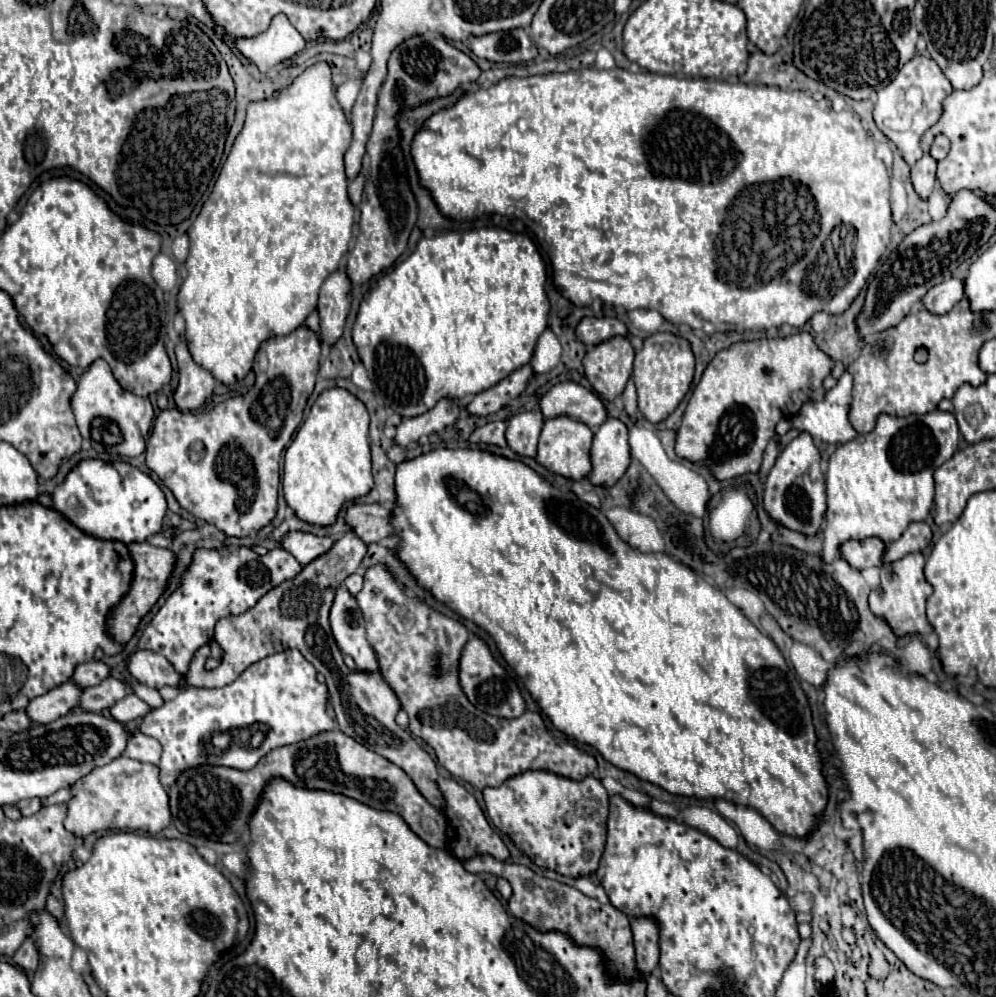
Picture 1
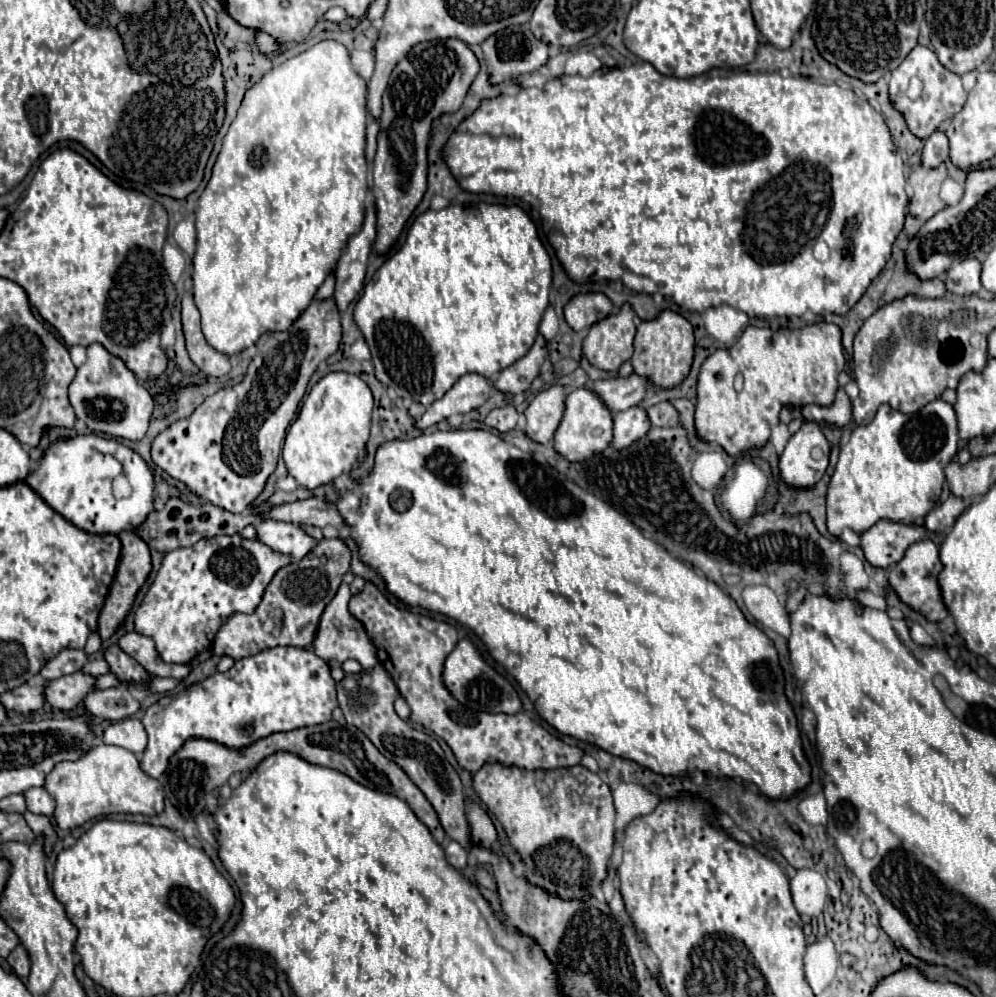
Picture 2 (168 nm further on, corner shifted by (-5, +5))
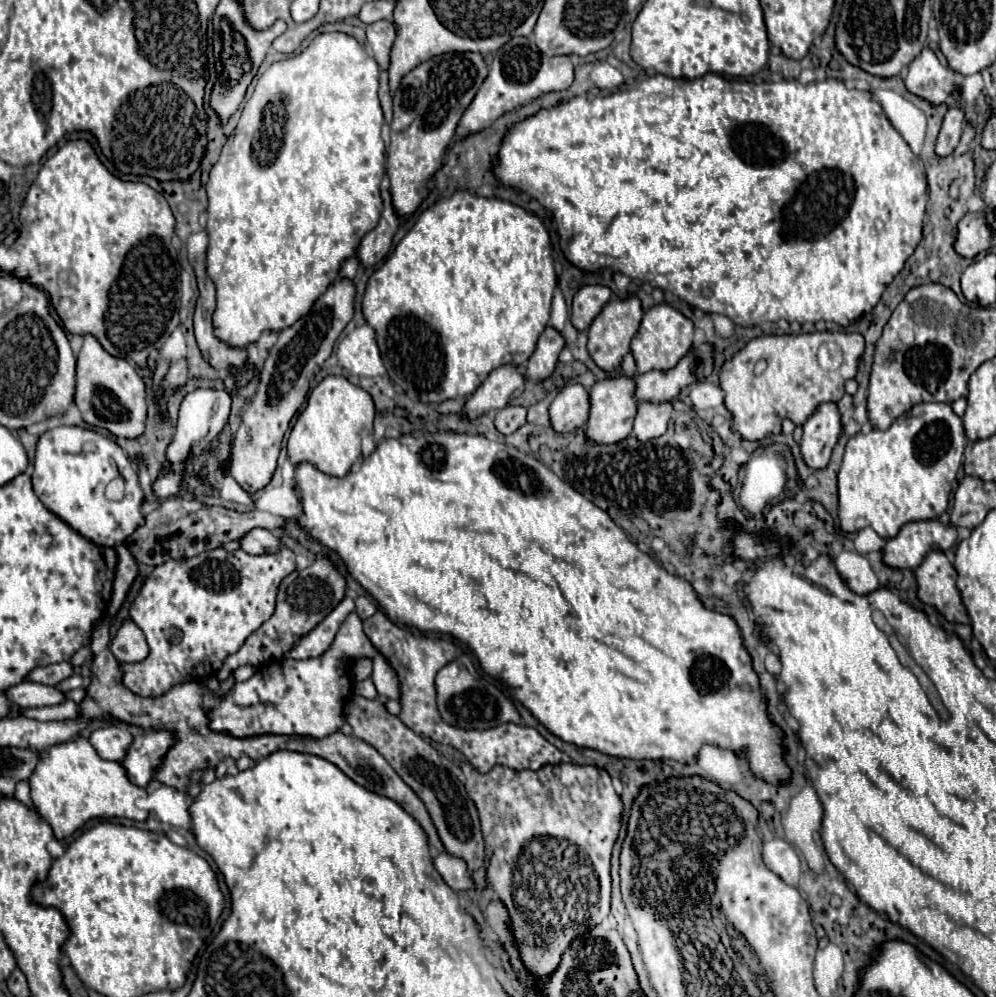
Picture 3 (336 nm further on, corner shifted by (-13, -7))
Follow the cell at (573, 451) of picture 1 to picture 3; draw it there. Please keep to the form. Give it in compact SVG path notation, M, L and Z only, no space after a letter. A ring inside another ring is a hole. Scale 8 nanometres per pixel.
M625 376L597 382L589 390L589 418L587 418L587 430L585 430L585 438L589 442L611 446L631 436L633 418L637 412L637 400L633 398L633 390L635 390L635 380Z

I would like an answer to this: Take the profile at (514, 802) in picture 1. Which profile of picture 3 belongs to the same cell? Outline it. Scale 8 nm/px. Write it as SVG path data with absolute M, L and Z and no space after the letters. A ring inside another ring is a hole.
M461 764L461 770L467 776L467 784L465 784L467 794L473 798L479 810L485 844L493 854L487 870L487 880L493 886L495 894L503 900L503 904L511 912L509 918L511 918L515 938L519 942L523 964L529 968L529 972L533 972L543 980L547 974L555 970L555 964L559 964L559 956L563 954L563 948L567 948L567 944L571 944L571 940L579 932L585 932L587 928L599 924L609 914L611 908L609 870L611 870L611 852L621 830L621 818L623 818L621 798L615 794L611 778L605 770L599 770L599 798L597 798L595 766L573 766L573 764L549 766L547 764L537 772L531 770L517 772L505 766L495 766L487 774L479 774L471 768L471 764ZM595 866L603 866L603 884L595 874Z

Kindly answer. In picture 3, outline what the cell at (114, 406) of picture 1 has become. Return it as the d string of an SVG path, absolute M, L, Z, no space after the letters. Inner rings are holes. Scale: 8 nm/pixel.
M85 336L81 354L77 358L75 404L91 428L103 428L117 438L129 440L135 440L145 432L147 392L141 376L129 362L107 354L93 336Z

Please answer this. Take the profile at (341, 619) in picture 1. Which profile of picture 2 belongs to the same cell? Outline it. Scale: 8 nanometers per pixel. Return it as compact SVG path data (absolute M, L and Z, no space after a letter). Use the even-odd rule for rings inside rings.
M343 582L335 594L335 598L327 604L327 608L323 610L323 616L319 618L319 632L315 632L315 644L311 644L311 650L321 656L331 668L337 668L341 666L347 658L355 658L361 662L361 666L369 672L371 668L377 666L377 654L375 654L375 648L365 632L365 628L361 626L359 620L355 620L351 616L351 612L347 610L347 604L349 604L349 598L351 598L351 592L349 592L349 586Z

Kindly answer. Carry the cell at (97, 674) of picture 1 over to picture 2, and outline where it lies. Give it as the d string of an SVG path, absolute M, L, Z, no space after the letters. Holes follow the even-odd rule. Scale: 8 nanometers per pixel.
M65 648L63 652L59 652L59 656L51 658L47 664L43 664L41 668L41 676L47 678L47 680L55 680L59 676L65 676L65 674L73 674L77 670L81 670L81 666L87 662L85 658L85 652L83 650L71 650L71 648Z

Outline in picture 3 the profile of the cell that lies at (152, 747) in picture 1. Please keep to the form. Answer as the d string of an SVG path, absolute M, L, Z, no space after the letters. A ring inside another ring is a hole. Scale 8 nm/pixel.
M107 726L107 728L95 730L89 742L99 752L101 758L119 762L119 760L125 760L133 744L133 734L125 726Z

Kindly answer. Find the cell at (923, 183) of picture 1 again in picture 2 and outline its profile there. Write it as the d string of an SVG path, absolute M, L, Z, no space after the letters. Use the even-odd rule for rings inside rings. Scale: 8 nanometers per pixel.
M935 130L927 140L925 140L925 148L923 148L923 164L927 168L935 168L941 162L945 162L949 158L949 144L947 144L947 136L943 130Z

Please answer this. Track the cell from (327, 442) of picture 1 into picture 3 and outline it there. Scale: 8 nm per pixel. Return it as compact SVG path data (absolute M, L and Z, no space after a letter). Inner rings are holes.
M327 376L311 390L307 408L297 416L287 442L287 454L293 466L309 462L323 474L343 478L361 458L363 434L373 432L375 404L367 390L351 384L345 376Z

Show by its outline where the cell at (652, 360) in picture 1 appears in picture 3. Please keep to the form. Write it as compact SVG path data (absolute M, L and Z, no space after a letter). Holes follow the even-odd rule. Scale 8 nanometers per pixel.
M657 304L645 312L639 332L631 342L631 354L637 362L637 372L645 374L649 370L669 370L691 350L693 346L693 322L669 304Z

